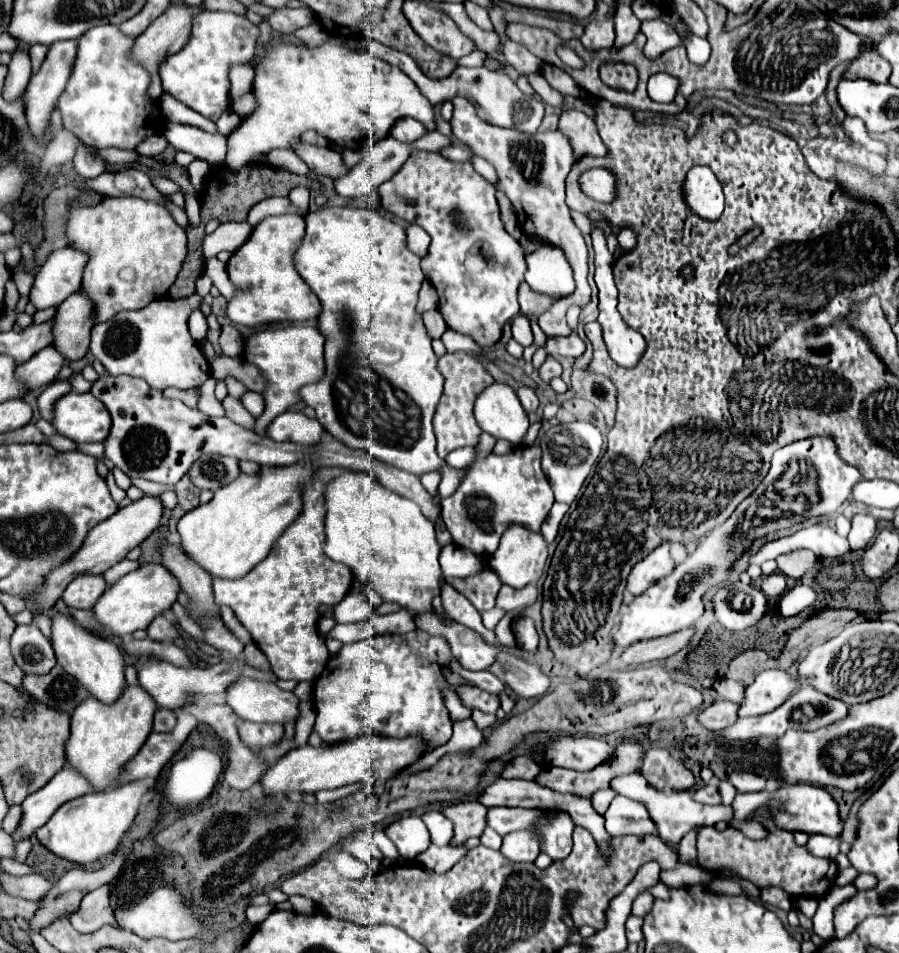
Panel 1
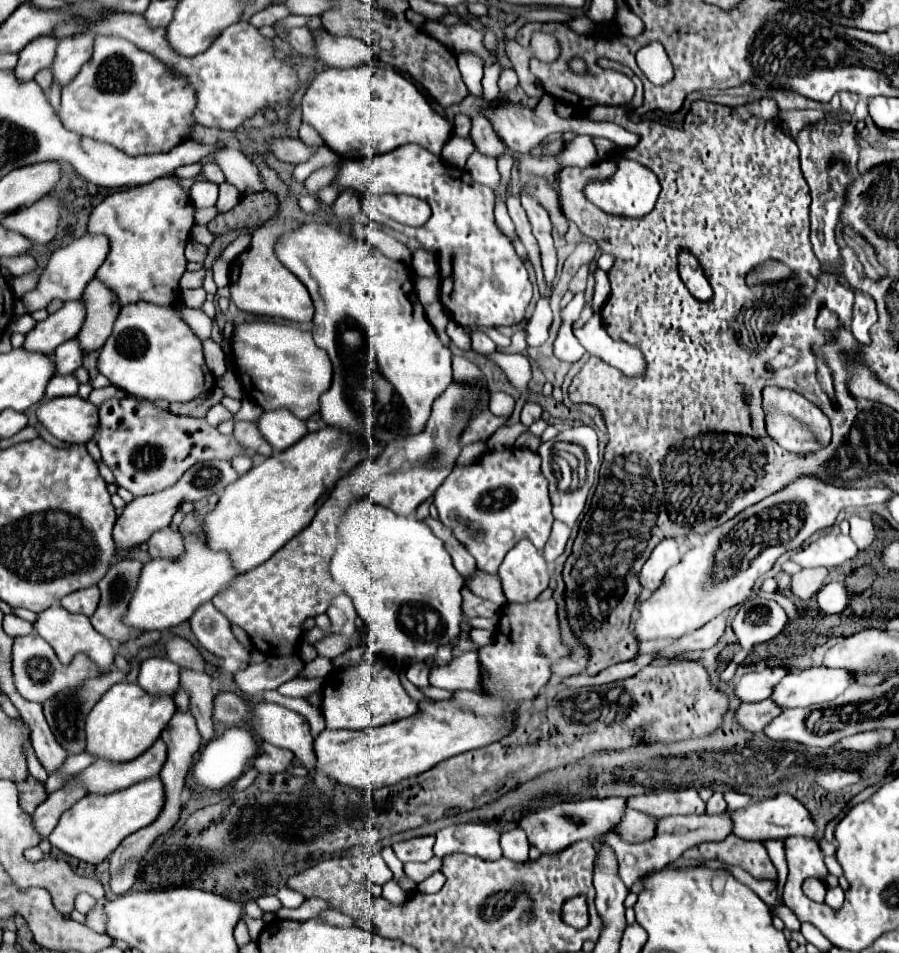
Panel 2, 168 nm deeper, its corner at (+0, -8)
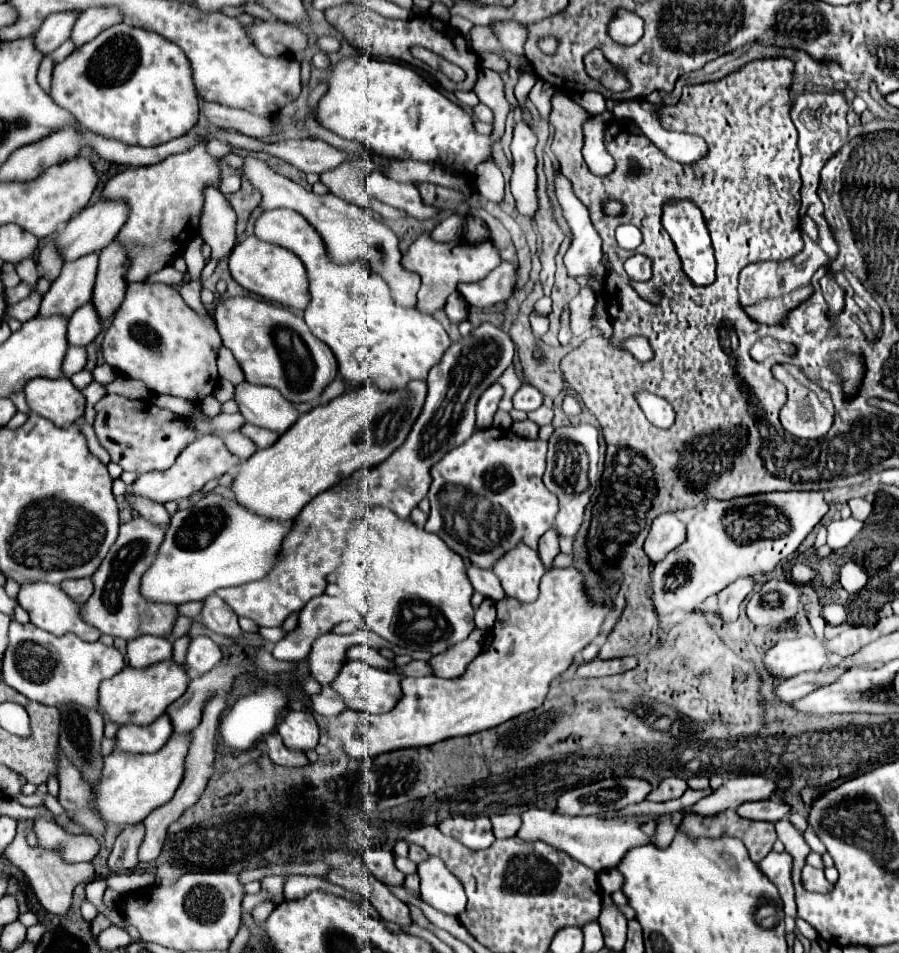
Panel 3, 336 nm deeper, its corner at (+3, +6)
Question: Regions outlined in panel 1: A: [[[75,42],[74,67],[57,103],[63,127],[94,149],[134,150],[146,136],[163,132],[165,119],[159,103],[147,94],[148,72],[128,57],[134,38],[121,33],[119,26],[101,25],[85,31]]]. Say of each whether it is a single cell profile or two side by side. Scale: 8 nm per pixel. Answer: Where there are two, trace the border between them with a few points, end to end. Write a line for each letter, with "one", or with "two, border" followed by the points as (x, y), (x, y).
A: one

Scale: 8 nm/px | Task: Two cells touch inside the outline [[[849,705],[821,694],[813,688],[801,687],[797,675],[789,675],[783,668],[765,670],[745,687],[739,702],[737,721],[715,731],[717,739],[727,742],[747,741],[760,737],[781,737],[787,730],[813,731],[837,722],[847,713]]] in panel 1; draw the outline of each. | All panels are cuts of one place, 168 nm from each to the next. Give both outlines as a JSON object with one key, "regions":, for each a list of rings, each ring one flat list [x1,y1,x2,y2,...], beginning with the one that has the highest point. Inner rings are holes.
{"regions":[[[783,668,761,672,745,687,737,719,759,717,773,712,800,687,797,675,790,676]],[[800,687,798,691,784,701,784,704,778,706,776,710,769,714,759,717,749,717,737,719,736,723,727,728,715,731,714,735,717,739,727,742,747,741,760,737,781,737,787,730,794,729,798,731,813,731,824,726,837,722,847,713,849,705,835,698,830,698,825,694,821,694,810,687]]]}

